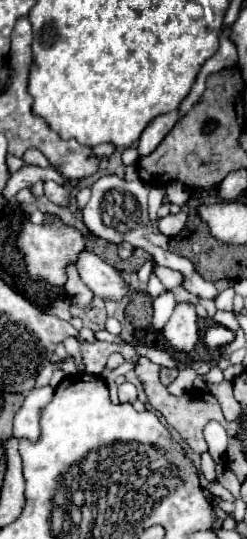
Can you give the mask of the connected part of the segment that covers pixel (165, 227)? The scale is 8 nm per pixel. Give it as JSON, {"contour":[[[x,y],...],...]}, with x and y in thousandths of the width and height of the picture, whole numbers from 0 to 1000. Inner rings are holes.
{"contour":[[[741,390],[721,397],[680,397],[640,410],[640,421],[664,436],[721,436],[753,417],[761,397]]]}

